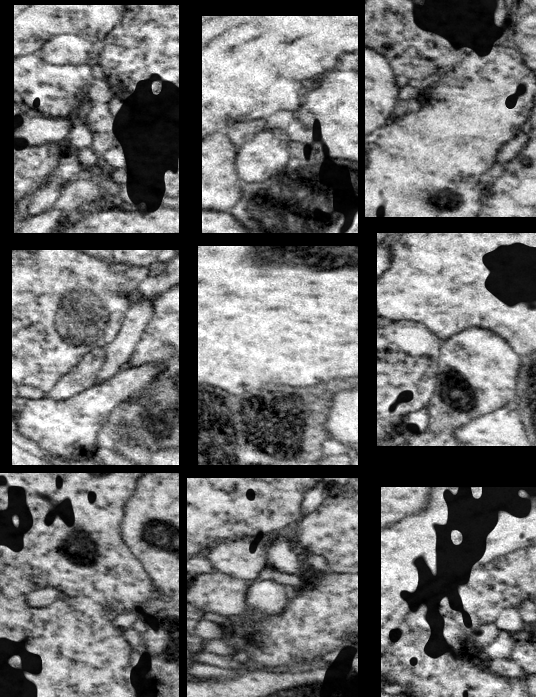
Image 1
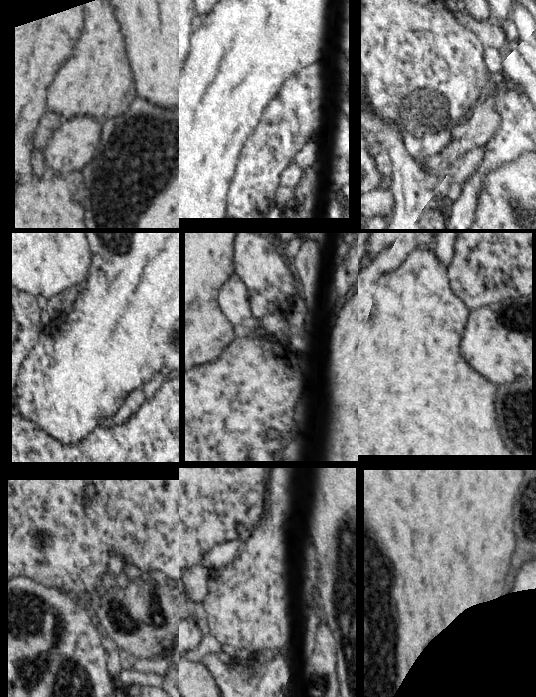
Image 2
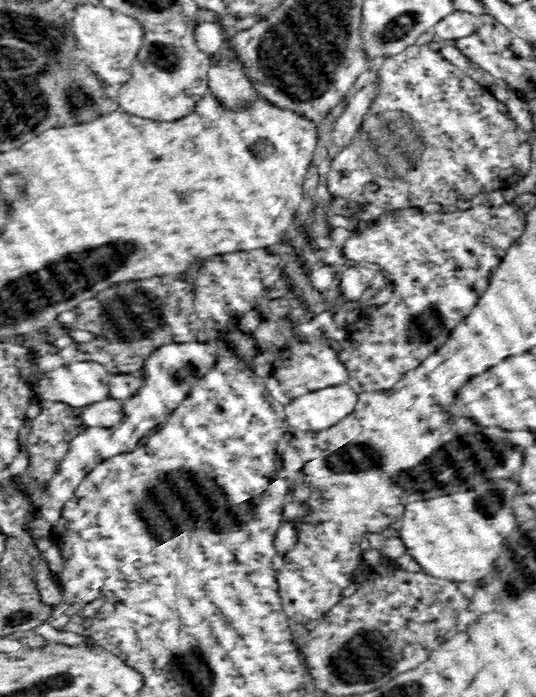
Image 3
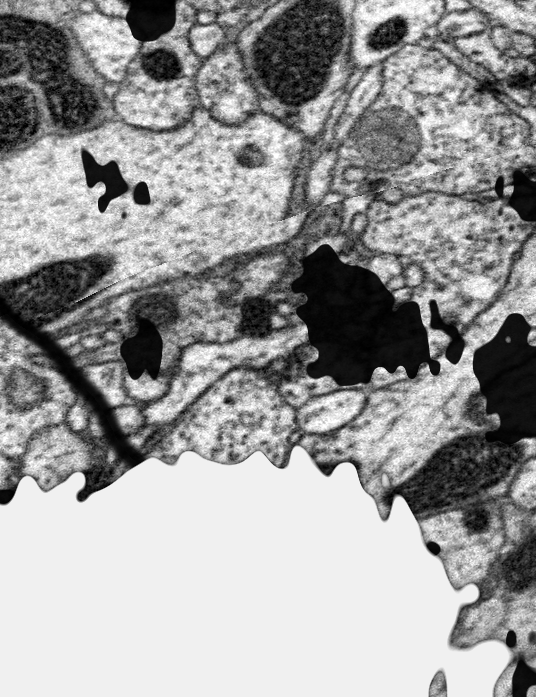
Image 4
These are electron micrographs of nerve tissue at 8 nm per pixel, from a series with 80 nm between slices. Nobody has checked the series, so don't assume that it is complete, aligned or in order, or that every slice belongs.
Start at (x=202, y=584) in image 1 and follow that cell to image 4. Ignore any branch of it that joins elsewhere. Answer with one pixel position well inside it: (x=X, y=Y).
(x=147, y=387)

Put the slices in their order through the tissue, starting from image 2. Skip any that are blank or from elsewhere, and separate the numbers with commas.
2, 1, 4, 3

